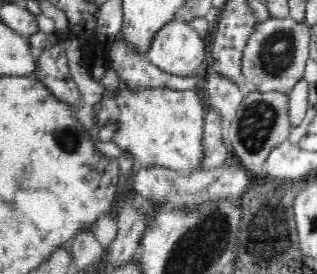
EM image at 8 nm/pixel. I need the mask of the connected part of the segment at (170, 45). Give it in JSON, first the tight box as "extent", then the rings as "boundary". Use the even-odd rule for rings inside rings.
{"extent":[147,16,205,75],"boundary":[[[179,16],[168,20],[150,43],[147,56],[159,69],[173,75],[200,74],[205,43],[191,22]]]}

